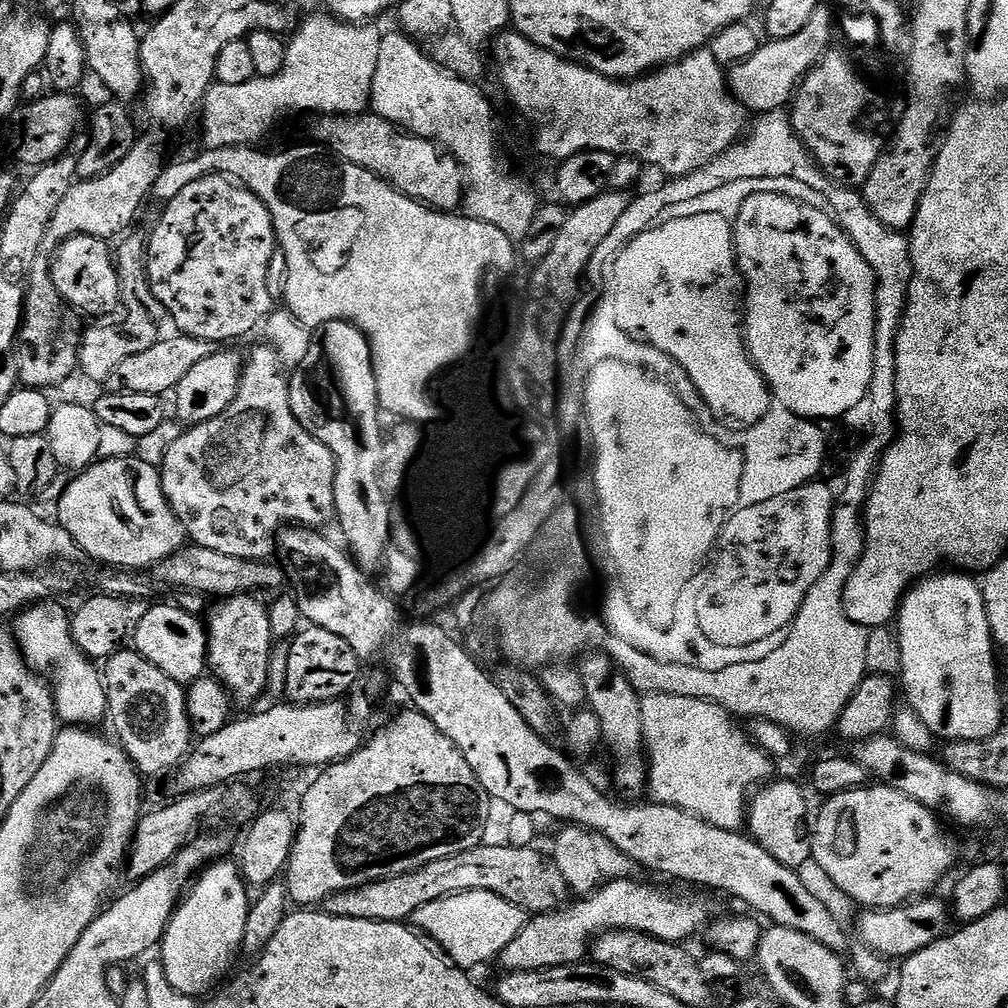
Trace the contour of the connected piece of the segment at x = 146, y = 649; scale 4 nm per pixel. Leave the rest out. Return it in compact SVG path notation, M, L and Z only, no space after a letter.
M153 603L149 607L142 622L138 622L134 648L151 664L158 666L162 674L185 686L205 675L208 666L208 634L205 625L189 612L183 612L175 603Z

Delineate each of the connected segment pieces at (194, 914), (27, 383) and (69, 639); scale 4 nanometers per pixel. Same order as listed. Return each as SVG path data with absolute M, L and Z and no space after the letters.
M213 862L197 875L158 945L158 959L166 970L166 978L170 978L170 986L184 996L200 998L211 993L229 975L228 967L244 946L249 889L239 867L224 863L228 862Z
M47 255L37 256L28 275L28 293L24 299L24 323L20 325L18 341L18 380L23 387L52 390L55 384L68 380L80 363L82 339L81 313L58 294L52 281L52 269Z
M45 602L25 608L15 617L14 635L20 644L20 653L32 671L50 678L57 717L68 726L96 726L92 724L100 719L103 721L108 714L104 677L101 669L76 645L69 613L64 613L60 606L56 602Z

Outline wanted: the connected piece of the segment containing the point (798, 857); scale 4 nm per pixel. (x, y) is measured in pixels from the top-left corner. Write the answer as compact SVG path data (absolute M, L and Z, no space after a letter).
M776 780L765 783L756 797L751 797L746 811L746 828L752 839L766 850L766 854L778 858L782 866L803 869L804 863L812 860L812 833L810 812L804 792L792 780Z

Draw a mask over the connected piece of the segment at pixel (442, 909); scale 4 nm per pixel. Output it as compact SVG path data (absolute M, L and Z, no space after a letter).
M459 892L457 896L447 896L422 906L414 917L415 927L443 955L465 970L473 970L487 960L495 961L506 946L514 942L525 923L523 910L489 892Z

